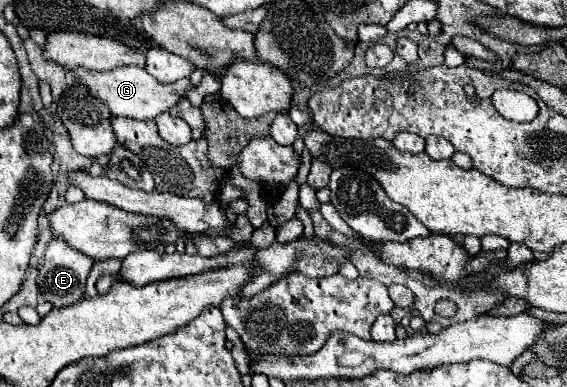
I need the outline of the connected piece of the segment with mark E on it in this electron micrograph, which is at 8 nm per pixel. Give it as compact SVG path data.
M54 238L48 244L42 268L38 270L40 292L56 308L72 306L84 296L86 278L92 266L92 258L64 246L60 238Z

